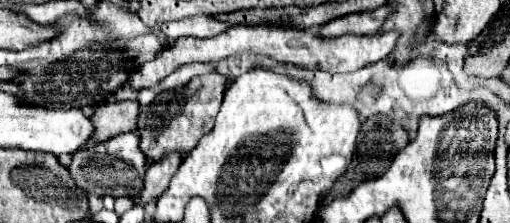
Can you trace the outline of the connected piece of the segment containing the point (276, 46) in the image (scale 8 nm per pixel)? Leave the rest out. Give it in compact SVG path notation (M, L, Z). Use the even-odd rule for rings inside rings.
M235 25L223 31L217 37L209 39L199 39L199 37L179 37L171 47L159 51L155 59L139 65L129 79L125 81L123 89L145 89L161 83L173 69L185 65L185 63L209 63L209 61L221 61L237 53L255 53L255 55L265 55L281 63L293 63L303 69L311 71L327 71L327 73L349 73L357 71L365 65L371 65L375 61L385 59L397 41L399 33L383 33L383 35L369 35L369 37L359 37L359 35L343 35L335 39L321 39L317 33L317 27L309 29L283 29L283 27L265 27L265 25Z

